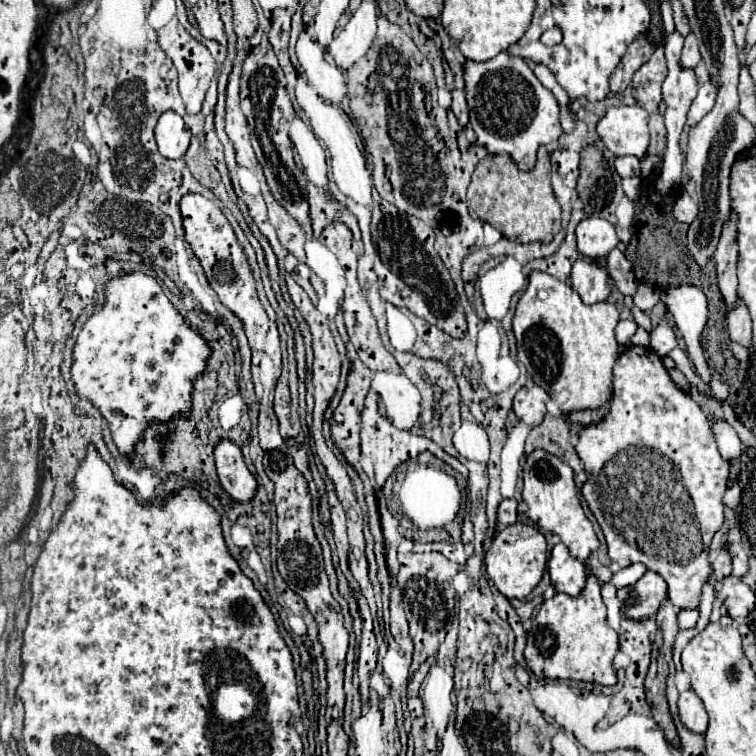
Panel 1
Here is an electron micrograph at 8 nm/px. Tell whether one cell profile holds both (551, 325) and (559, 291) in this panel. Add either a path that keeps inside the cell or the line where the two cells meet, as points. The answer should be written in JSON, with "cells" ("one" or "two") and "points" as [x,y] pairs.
{"cells":"one","points":[[551,308]]}

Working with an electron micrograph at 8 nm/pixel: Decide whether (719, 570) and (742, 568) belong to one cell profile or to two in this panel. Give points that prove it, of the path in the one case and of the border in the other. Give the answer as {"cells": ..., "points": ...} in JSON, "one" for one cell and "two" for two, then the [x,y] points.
{"cells":"two","points":[[728,544],[728,550],[731,554],[732,559],[733,575]]}

